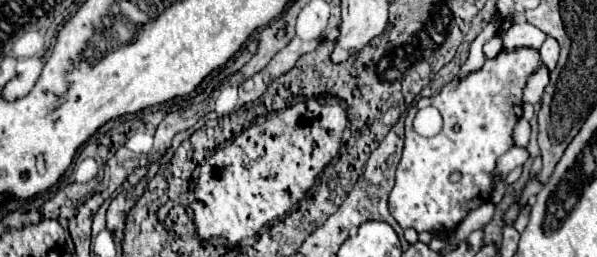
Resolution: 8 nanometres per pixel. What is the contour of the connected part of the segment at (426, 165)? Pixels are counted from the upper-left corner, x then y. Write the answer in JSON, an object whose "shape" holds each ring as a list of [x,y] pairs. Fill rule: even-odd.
{"shape":[[[530,48],[500,52],[466,80],[446,84],[440,94],[422,98],[408,110],[404,154],[388,200],[390,214],[402,228],[414,228],[416,232],[442,228],[448,232],[458,226],[472,208],[488,202],[494,164],[498,156],[514,146],[512,126],[522,116],[522,88],[538,64],[540,56]],[[426,106],[438,108],[444,118],[442,130],[432,138],[420,136],[412,126],[416,112]],[[452,170],[462,172],[462,180],[456,184],[448,180]]]}

